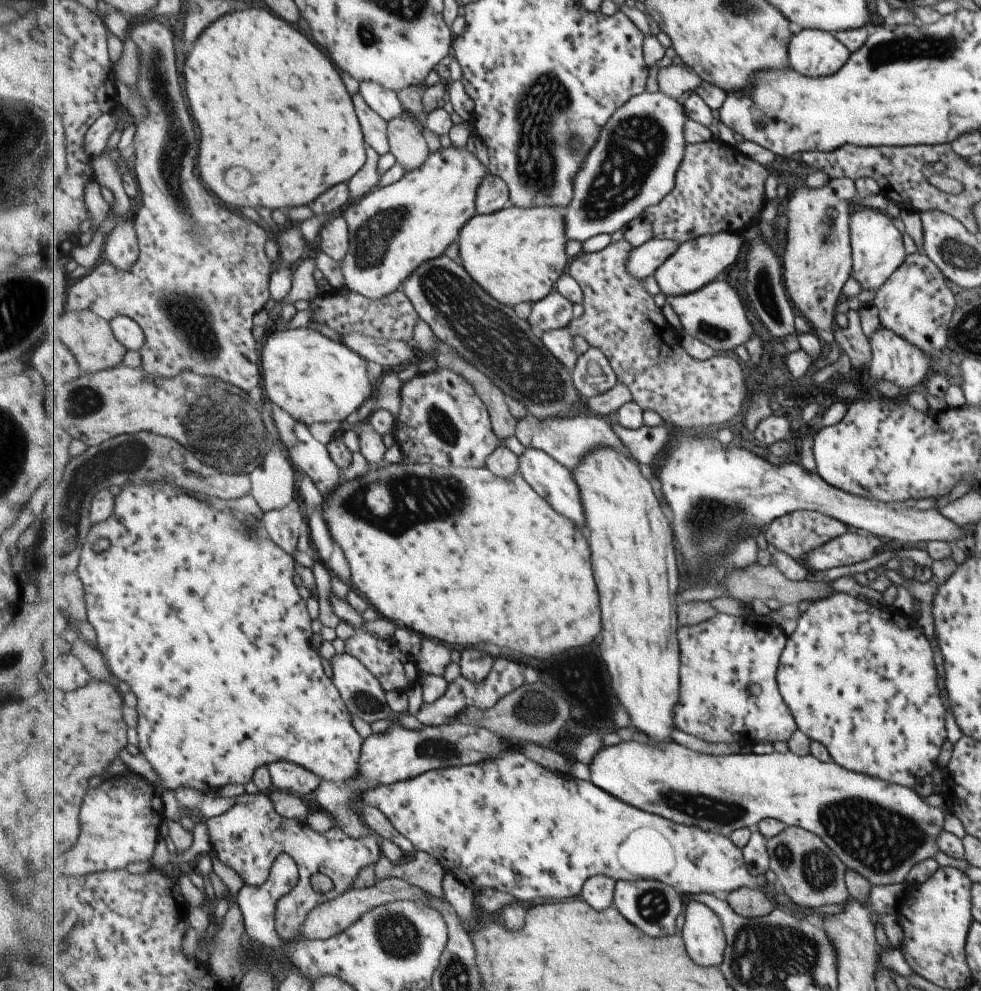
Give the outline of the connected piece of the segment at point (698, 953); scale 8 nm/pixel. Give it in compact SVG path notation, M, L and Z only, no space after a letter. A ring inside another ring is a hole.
M689 901L681 931L691 960L703 968L723 965L727 940L721 918L707 904Z

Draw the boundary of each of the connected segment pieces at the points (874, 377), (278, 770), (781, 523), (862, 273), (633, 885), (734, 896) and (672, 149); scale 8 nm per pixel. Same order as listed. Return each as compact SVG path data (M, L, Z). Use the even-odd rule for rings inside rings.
M879 326L868 338L870 344L871 360L868 368L869 383L873 387L877 381L889 381L903 390L911 390L915 384L919 384L925 377L929 359L915 345L909 344L903 337L897 336L889 329Z
M291 761L271 763L268 767L274 788L279 790L307 796L307 794L314 794L323 782L307 768L294 764Z
M803 509L793 511L774 520L764 536L777 551L789 555L799 565L805 565L811 551L829 543L830 540L837 539L838 536L846 532L845 524L840 520L835 520L835 517L831 518L825 513Z
M867 207L857 208L855 214L851 214L849 228L853 253L850 277L859 284L861 291L876 291L907 255L903 250L902 234L888 215Z
M640 879L637 881L617 881L614 893L614 907L627 916L635 926L643 928L651 936L673 936L677 934L677 918L683 912L682 895L663 882L654 879Z
M743 886L724 897L737 914L745 917L768 916L777 906L759 888Z
M645 92L631 98L627 104L611 116L599 144L591 150L583 170L575 178L575 194L572 204L565 210L567 236L584 244L601 234L624 231L633 220L645 215L647 208L659 205L676 186L676 177L683 164L687 148L686 124L688 116L683 105L661 92Z

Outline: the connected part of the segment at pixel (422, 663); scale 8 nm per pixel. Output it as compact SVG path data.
M425 638L414 662L416 669L420 669L426 675L444 676L451 663L451 650L443 644L438 644L436 639Z

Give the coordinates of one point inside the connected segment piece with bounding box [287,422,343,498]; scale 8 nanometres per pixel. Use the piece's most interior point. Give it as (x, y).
(311, 457)

